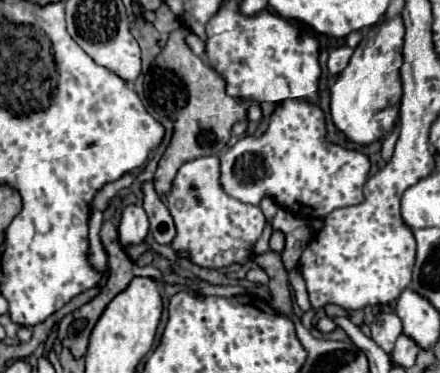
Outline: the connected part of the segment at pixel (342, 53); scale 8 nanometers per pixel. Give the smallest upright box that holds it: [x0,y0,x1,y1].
[328,45,352,75]

